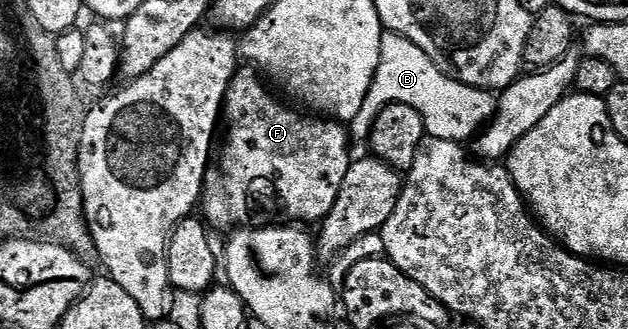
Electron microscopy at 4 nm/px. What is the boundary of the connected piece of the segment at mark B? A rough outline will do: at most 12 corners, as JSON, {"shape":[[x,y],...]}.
{"shape":[[382,36],[379,67],[352,136],[388,105],[415,107],[432,139],[482,128],[477,89],[415,43]]}

